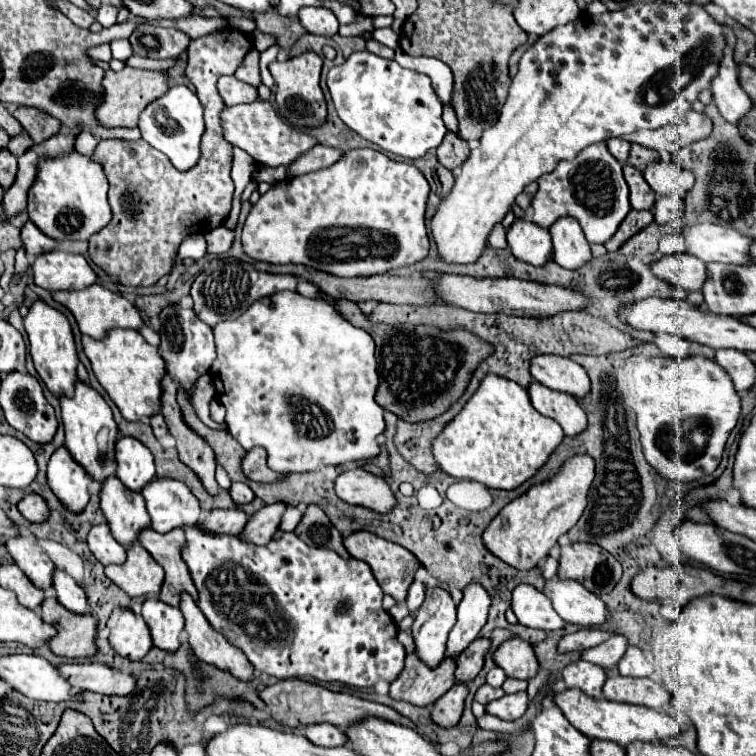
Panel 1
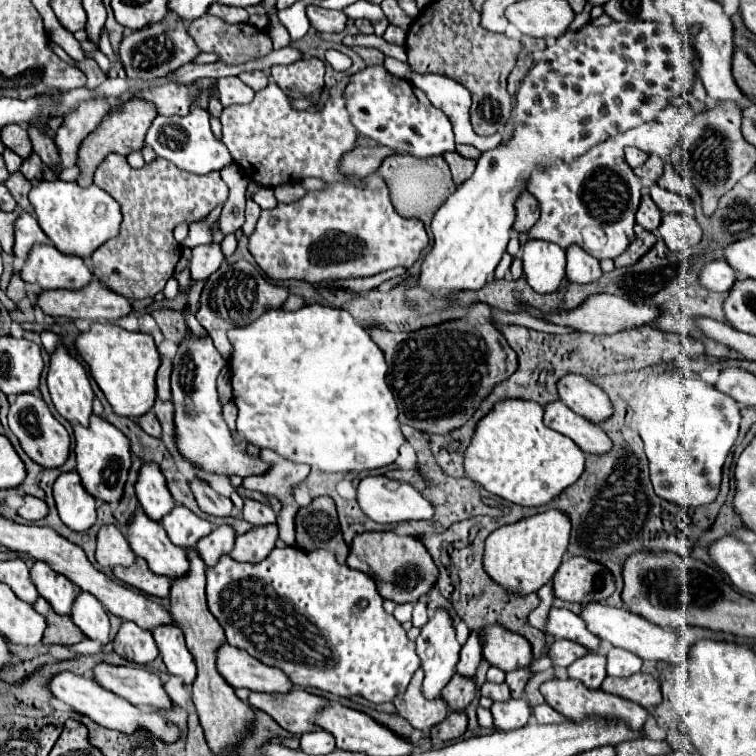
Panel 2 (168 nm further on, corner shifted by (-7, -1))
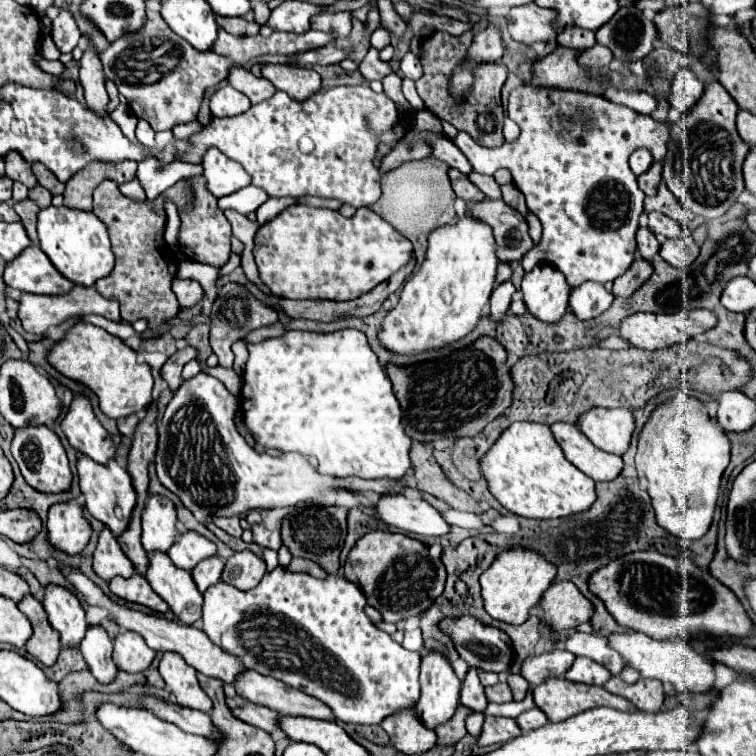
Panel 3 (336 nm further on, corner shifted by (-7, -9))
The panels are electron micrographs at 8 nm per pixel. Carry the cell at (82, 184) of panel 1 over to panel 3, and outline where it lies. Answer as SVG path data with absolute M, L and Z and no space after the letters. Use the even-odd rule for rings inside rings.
M45 207L37 213L37 233L41 249L51 259L51 263L73 283L91 287L97 279L105 277L115 263L109 231L103 221L95 219L93 211L79 211L71 207Z

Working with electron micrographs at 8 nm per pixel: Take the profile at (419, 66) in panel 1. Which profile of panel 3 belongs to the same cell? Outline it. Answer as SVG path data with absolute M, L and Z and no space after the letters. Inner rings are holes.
M531 85L511 91L507 115L521 129L519 139L513 143L487 149L463 131L457 131L453 141L479 173L493 175L497 169L507 167L515 187L525 195L527 207L539 217L543 235L541 241L523 255L523 269L531 271L539 263L551 263L563 271L571 287L587 279L597 283L615 281L635 259L635 231L645 199L627 159L639 147L649 147L654 161L662 161L667 155L667 143L671 141L671 123L655 121L651 115L637 113L599 95ZM573 107L589 115L611 115L611 119L593 131L585 131L583 137L577 139L585 143L575 143L563 139L559 129L549 123L551 115L569 115Z

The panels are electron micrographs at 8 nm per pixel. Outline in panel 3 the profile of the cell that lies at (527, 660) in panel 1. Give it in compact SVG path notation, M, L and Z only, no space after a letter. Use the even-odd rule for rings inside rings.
M469 615L461 619L445 619L441 627L451 635L455 649L471 667L503 673L511 665L511 639L497 627L483 625Z

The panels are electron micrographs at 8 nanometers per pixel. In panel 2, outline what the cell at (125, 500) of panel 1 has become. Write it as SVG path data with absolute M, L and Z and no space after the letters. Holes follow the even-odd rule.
M141 507L135 511L135 517L131 519L131 527L127 527L127 541L133 553L145 559L155 575L179 579L189 573L189 557L185 549L175 547L167 539L163 527L147 519Z

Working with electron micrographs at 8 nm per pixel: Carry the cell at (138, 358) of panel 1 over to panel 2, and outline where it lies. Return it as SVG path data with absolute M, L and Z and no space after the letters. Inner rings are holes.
M93 323L89 331L79 333L75 339L75 351L89 365L95 383L117 415L135 419L153 407L157 397L155 373L159 369L159 353L151 335L131 333L115 323Z

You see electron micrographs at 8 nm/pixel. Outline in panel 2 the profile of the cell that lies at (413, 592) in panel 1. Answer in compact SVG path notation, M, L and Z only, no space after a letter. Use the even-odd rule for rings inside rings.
M425 599L417 601L415 607L413 607L413 627L423 627L427 623L427 603Z

